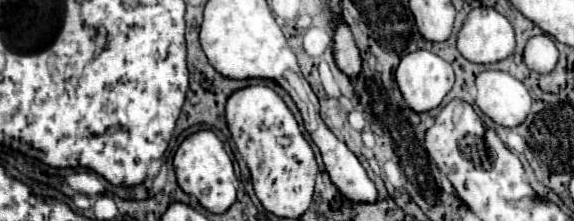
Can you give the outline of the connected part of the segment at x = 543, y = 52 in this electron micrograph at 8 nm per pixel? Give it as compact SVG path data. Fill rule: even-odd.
M547 34L533 36L527 42L527 46L525 46L523 62L533 72L539 72L539 74L551 72L555 68L555 64L557 64L557 48L555 48L555 42Z

